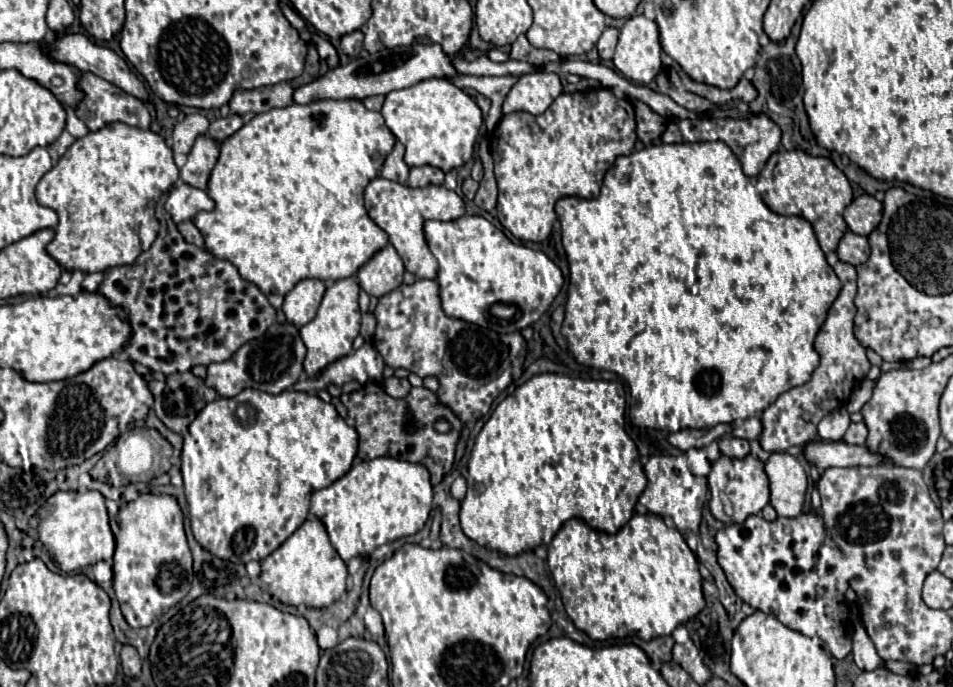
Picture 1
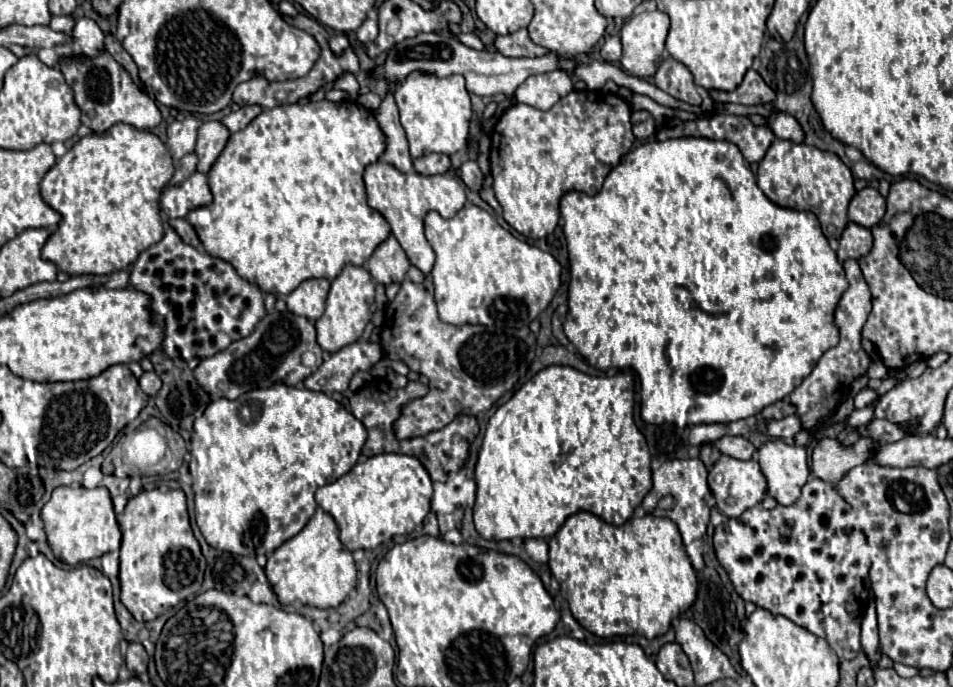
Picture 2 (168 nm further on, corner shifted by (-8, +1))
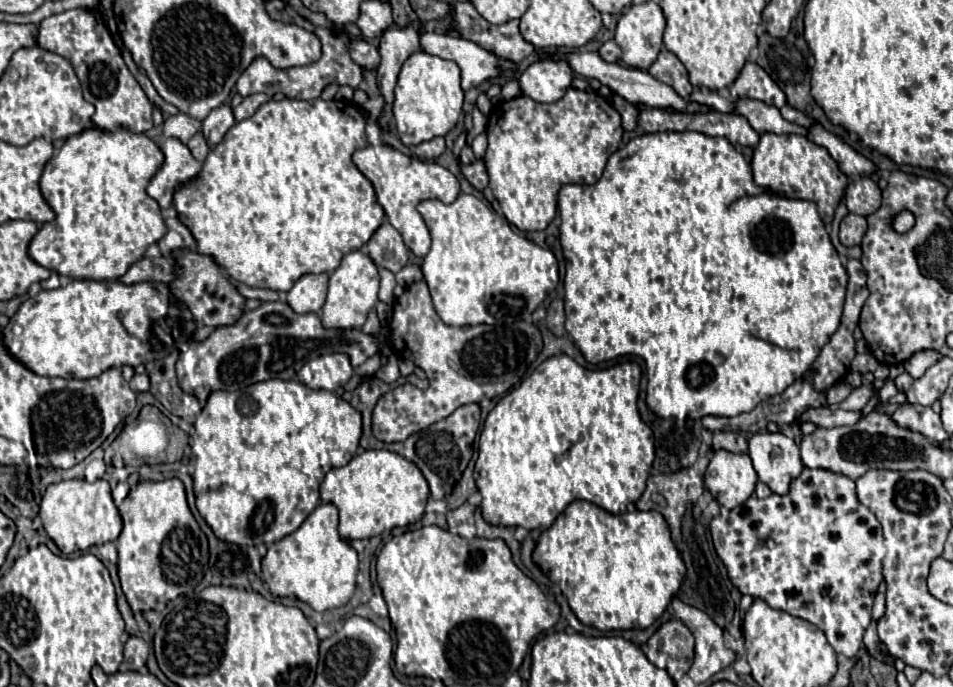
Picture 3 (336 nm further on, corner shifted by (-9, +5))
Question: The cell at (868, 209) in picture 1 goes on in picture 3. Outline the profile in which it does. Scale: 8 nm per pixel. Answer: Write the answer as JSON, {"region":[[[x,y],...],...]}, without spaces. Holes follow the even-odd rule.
{"region":[[[862,177],[846,185],[844,201],[850,213],[866,217],[866,215],[872,215],[880,207],[882,195],[880,195],[878,185],[870,177]]]}

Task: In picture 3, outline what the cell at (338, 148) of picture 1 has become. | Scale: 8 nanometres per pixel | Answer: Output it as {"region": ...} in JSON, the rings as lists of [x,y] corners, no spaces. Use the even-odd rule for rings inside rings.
{"region":[[[322,99],[268,101],[252,117],[238,121],[224,135],[224,139],[208,153],[202,165],[202,173],[182,183],[176,189],[174,199],[172,199],[172,205],[178,211],[178,219],[190,229],[190,233],[194,235],[198,243],[198,253],[212,257],[214,263],[222,267],[234,281],[246,283],[248,287],[262,287],[262,289],[274,289],[274,291],[290,291],[292,285],[306,273],[332,273],[340,265],[340,259],[354,249],[362,249],[362,245],[372,237],[374,229],[378,229],[378,225],[384,221],[384,209],[376,201],[372,183],[352,163],[352,153],[368,145],[364,125],[366,123],[364,123],[364,117],[358,105],[348,103],[348,101],[336,101],[336,99],[332,101],[322,101]]]}

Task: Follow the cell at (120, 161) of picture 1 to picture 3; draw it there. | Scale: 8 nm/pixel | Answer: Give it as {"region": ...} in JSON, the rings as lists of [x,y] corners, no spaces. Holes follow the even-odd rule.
{"region":[[[84,129],[66,139],[62,149],[44,167],[44,199],[56,213],[52,223],[44,223],[28,245],[28,255],[42,267],[70,279],[112,281],[122,277],[134,261],[140,261],[146,249],[166,235],[166,225],[158,203],[146,193],[146,185],[160,169],[164,155],[146,135],[120,129],[116,133],[102,129]]]}

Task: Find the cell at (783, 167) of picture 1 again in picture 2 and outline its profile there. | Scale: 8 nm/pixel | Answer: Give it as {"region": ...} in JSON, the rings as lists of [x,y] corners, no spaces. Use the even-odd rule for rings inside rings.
{"region":[[[775,139],[759,163],[757,185],[779,207],[815,213],[827,239],[841,239],[841,233],[849,225],[847,207],[855,195],[853,175],[835,153],[805,143]]]}

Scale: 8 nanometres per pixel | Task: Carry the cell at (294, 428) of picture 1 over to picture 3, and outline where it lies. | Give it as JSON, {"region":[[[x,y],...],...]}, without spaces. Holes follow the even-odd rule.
{"region":[[[268,379],[268,381],[262,381],[262,383],[254,383],[254,385],[246,387],[244,391],[234,391],[234,393],[214,391],[208,397],[208,403],[202,409],[202,413],[196,417],[194,429],[196,429],[196,435],[192,435],[192,457],[190,458],[190,464],[194,466],[192,478],[194,493],[196,493],[196,507],[198,507],[200,515],[212,527],[214,535],[218,539],[226,541],[226,543],[238,543],[238,545],[258,545],[258,543],[264,543],[264,545],[272,545],[274,541],[278,541],[278,539],[290,535],[292,531],[296,531],[302,525],[302,521],[314,511],[314,507],[320,501],[318,499],[318,485],[322,483],[324,475],[330,469],[334,469],[334,467],[346,465],[356,455],[358,439],[360,439],[360,433],[362,433],[362,417],[360,417],[360,413],[350,403],[346,403],[344,399],[336,397],[330,391],[324,391],[324,389],[314,391],[314,389],[308,389],[300,381]]]}

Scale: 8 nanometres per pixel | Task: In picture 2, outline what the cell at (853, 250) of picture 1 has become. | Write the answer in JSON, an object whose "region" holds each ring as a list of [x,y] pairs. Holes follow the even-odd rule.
{"region":[[[849,223],[847,229],[843,231],[841,239],[839,239],[837,257],[839,257],[839,261],[861,259],[861,257],[865,257],[869,253],[871,247],[873,247],[871,231],[857,225],[857,223]]]}

